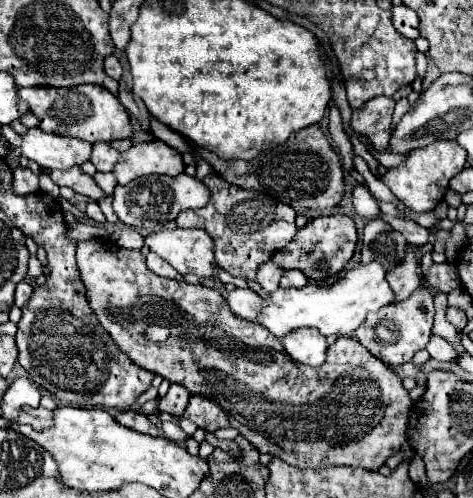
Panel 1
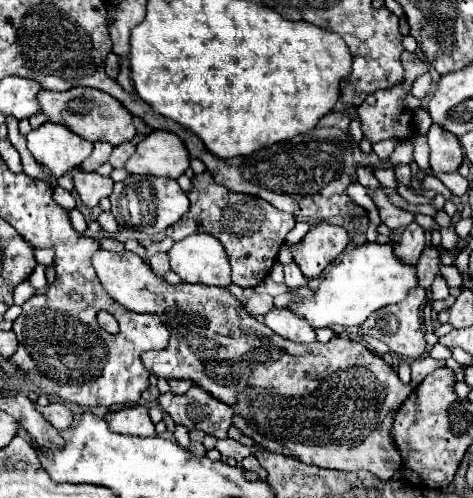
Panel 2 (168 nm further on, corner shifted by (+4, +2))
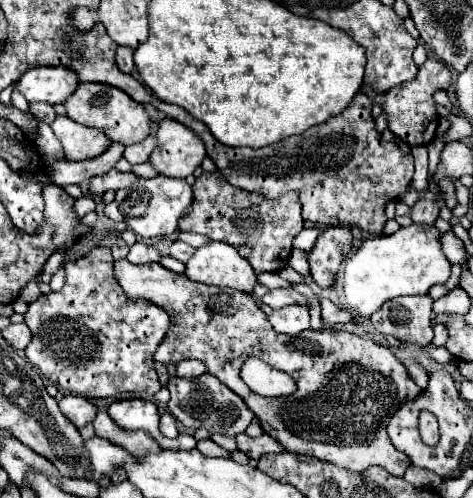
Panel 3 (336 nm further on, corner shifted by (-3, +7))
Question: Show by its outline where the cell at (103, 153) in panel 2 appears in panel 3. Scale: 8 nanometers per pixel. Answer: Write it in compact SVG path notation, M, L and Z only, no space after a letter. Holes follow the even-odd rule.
M111 143L111 147L105 153L101 153L99 157L93 157L93 159L87 159L87 161L77 161L77 163L57 161L57 163L51 165L51 179L53 179L55 185L67 187L67 185L73 185L73 183L87 181L95 175L103 175L103 173L113 169L113 165L123 155L123 149L125 149L125 145Z

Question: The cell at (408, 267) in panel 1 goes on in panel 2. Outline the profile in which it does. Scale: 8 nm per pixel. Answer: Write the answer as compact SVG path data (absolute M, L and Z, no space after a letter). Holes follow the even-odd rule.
M412 222L406 226L404 234L402 234L402 240L400 244L396 244L396 254L406 262L406 264L416 264L420 254L422 254L422 248L426 244L426 238L424 238L424 230L420 224Z

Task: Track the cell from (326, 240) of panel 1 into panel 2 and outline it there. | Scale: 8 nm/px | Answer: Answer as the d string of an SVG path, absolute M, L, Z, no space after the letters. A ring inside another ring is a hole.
M320 222L320 224L316 224L304 236L304 242L300 242L300 244L294 246L292 254L294 254L294 260L296 260L296 264L300 266L300 270L304 272L306 278L318 278L322 274L322 270L344 252L346 246L348 246L348 234L346 234L346 230L342 226Z

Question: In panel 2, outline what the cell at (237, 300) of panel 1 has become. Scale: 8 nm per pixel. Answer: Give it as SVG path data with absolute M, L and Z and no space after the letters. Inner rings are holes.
M254 294L250 298L244 298L242 304L252 316L264 316L274 308L274 298L270 294Z

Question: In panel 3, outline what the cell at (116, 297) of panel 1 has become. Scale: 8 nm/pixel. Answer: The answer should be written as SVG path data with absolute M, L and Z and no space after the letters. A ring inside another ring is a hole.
M119 259L113 271L127 297L151 301L171 315L171 327L157 347L153 361L177 365L183 359L197 359L205 363L211 375L245 401L255 417L259 417L263 431L279 441L283 449L313 455L351 471L377 465L395 477L405 473L401 465L411 465L411 459L391 445L385 427L389 411L393 417L393 413L403 403L415 399L421 389L389 347L335 329L309 329L295 337L275 333L249 293L195 283L159 263L133 265L127 259ZM247 357L259 357L267 365L289 373L297 383L297 391L289 397L259 397L253 393L239 377Z

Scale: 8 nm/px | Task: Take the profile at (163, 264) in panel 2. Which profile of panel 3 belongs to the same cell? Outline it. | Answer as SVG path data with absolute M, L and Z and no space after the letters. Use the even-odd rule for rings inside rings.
M175 241L175 243L169 247L169 255L171 255L173 259L181 261L181 263L187 263L193 251L195 251L195 249L193 249L191 245L187 245L187 243L181 243L181 241Z

